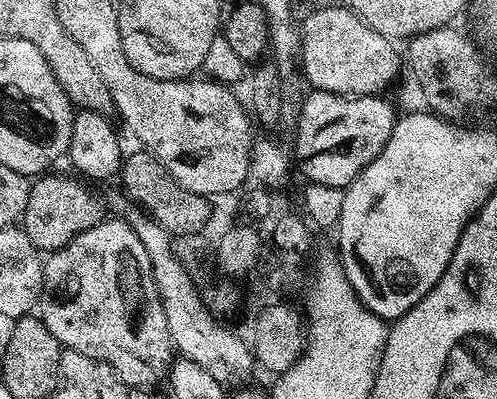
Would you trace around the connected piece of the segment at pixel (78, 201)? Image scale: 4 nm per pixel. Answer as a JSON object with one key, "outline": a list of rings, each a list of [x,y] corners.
{"outline":[[[47,172],[30,182],[28,204],[20,221],[21,230],[40,252],[64,248],[73,238],[80,236],[80,232],[96,228],[96,224],[105,222],[108,217],[106,206],[102,203],[101,196],[93,190],[93,185],[87,184],[73,173],[54,173]]]}

